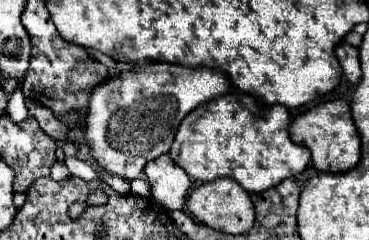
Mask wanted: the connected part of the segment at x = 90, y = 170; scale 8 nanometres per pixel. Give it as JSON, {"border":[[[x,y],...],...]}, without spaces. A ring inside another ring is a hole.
{"border":[[[66,157],[66,167],[68,167],[68,171],[70,171],[72,175],[76,175],[76,177],[80,177],[80,179],[100,181],[98,171],[96,171],[92,165],[88,165],[88,163],[84,163],[84,161],[76,159],[76,157]]]}

